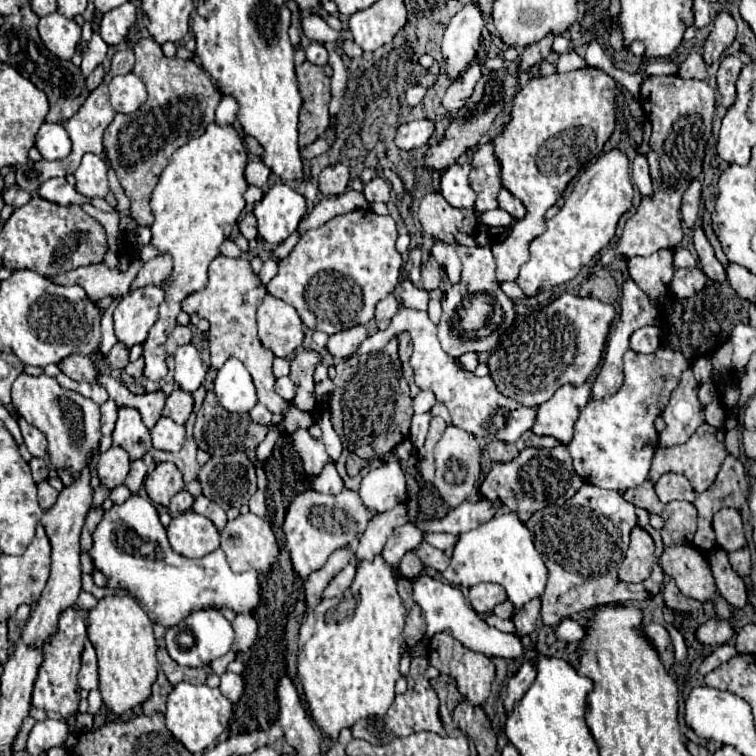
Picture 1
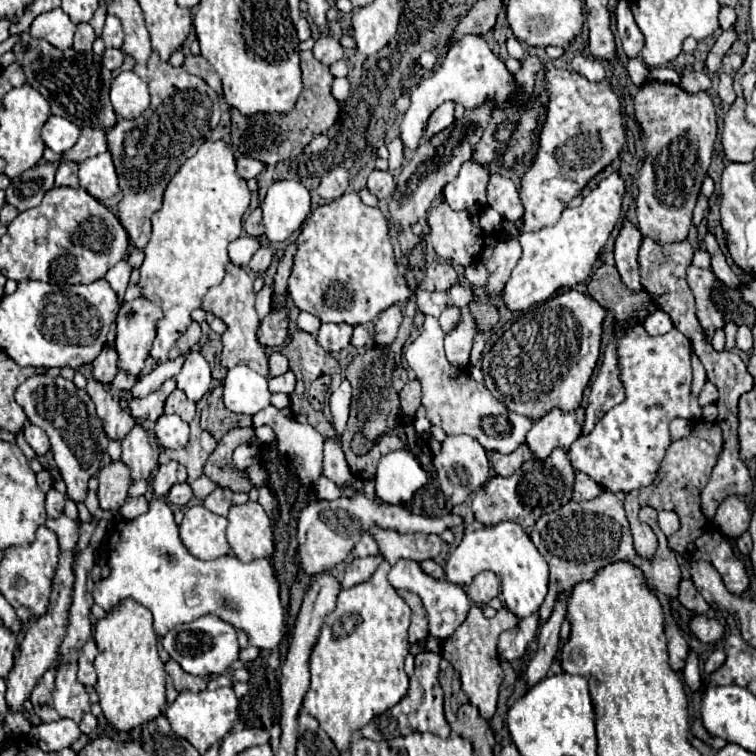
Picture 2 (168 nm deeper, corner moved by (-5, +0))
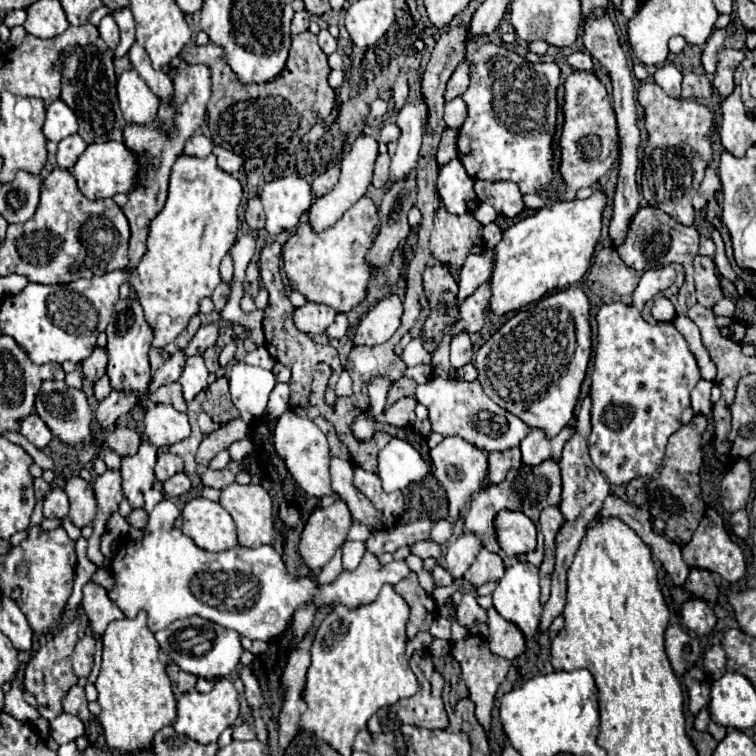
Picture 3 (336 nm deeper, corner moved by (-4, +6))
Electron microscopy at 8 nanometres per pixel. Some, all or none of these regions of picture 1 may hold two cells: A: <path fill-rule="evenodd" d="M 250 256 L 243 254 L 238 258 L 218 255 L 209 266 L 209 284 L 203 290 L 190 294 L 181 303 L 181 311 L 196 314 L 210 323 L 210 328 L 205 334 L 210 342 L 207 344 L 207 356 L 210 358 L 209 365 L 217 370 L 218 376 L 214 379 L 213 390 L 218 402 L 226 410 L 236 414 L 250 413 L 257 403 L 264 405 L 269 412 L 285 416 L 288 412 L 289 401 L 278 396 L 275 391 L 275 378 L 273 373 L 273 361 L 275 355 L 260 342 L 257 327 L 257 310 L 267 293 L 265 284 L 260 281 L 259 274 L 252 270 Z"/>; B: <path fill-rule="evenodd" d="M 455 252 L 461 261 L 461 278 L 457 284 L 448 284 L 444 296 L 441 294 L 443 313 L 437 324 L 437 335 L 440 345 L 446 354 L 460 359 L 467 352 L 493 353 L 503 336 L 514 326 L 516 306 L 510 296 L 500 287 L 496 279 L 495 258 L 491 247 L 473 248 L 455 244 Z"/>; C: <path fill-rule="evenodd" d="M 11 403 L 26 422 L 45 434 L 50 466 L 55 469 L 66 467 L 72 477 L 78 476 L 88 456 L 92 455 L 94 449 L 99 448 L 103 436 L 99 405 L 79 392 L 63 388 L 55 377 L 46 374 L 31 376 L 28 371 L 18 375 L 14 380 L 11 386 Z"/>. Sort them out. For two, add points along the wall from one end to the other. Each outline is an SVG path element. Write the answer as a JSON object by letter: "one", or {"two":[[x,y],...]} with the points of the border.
{"A":{"two":[[217,370],[230,357],[235,357],[245,367],[251,377],[257,402]]},"B":"one","C":"one"}

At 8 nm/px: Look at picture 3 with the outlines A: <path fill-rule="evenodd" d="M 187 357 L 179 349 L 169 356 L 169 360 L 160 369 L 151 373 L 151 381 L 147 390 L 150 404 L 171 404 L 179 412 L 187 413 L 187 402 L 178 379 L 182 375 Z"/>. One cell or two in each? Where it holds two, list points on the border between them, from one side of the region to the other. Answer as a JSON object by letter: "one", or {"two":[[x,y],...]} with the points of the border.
{"A":{"two":[[177,381],[160,385],[147,396]]}}

